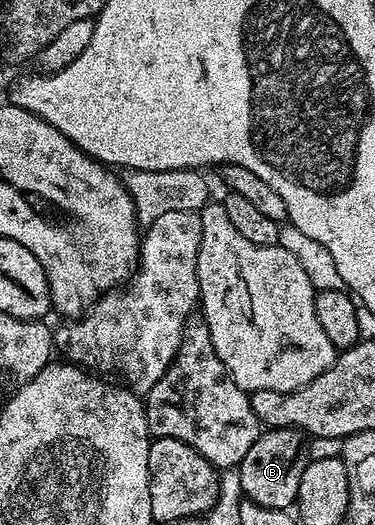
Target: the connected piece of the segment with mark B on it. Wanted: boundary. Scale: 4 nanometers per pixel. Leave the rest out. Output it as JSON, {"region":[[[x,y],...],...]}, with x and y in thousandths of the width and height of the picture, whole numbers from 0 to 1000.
{"region":[[[712,815],[693,821],[635,886],[645,943],[696,968],[773,970],[795,954],[797,912],[811,893],[811,886],[797,884],[805,836],[811,832],[784,815]]]}

